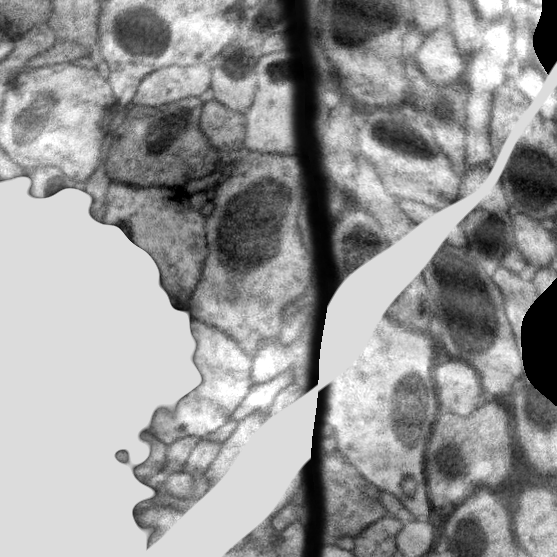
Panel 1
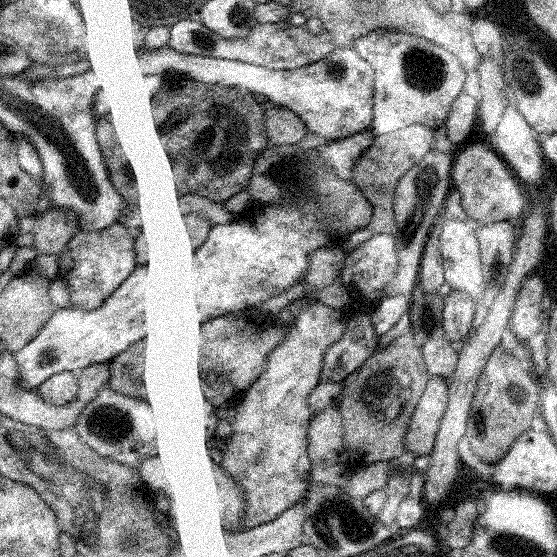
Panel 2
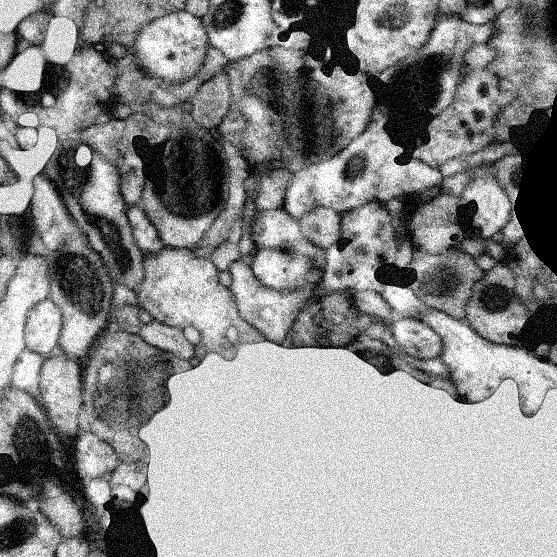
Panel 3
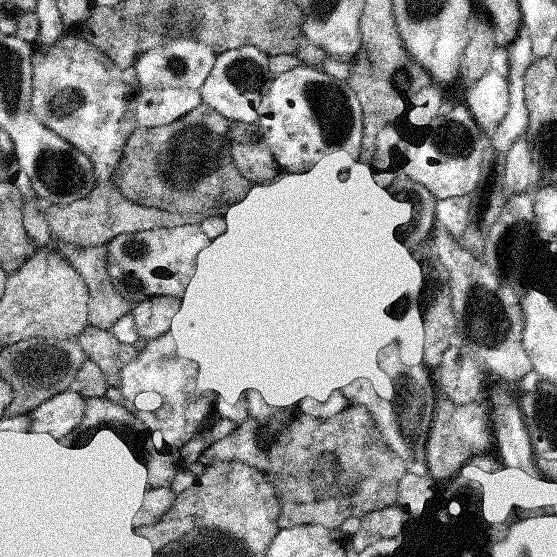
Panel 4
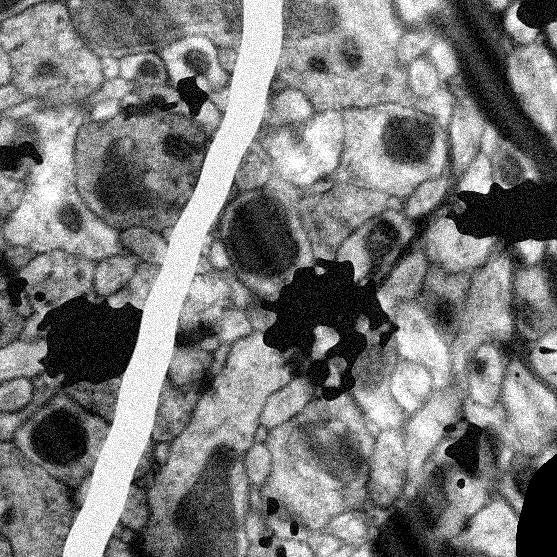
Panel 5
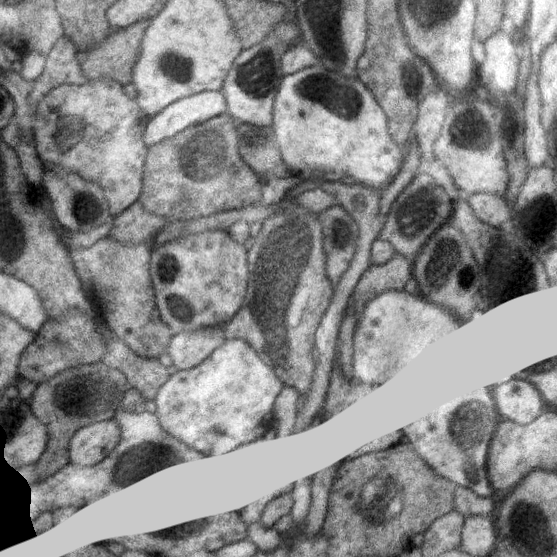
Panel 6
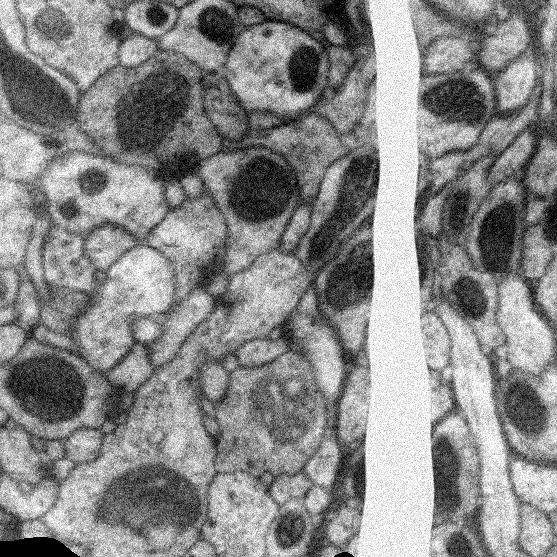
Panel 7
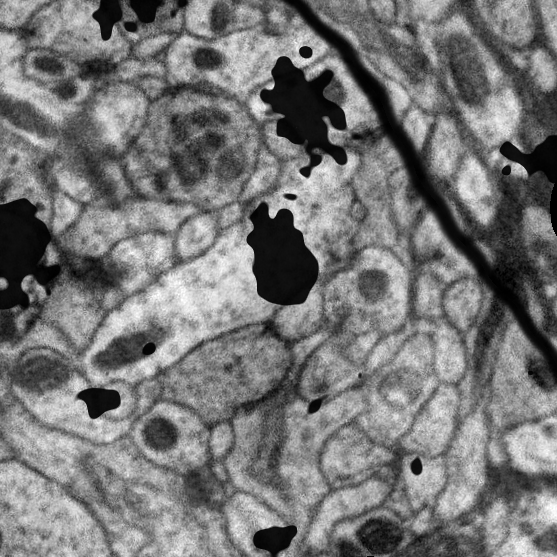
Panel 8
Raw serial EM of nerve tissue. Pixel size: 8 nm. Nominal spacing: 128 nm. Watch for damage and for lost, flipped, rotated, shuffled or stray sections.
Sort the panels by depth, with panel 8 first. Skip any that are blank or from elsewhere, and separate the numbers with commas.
8, 2, 5, 3, 7, 4, 6, 1

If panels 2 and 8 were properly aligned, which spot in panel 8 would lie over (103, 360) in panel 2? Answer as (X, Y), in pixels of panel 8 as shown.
(147, 371)

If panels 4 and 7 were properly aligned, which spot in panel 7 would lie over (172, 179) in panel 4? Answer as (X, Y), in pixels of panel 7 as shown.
(135, 121)

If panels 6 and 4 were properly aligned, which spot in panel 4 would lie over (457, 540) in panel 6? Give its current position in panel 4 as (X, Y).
(392, 530)

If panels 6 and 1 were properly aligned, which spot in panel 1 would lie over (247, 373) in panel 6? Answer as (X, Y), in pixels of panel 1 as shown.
(211, 351)

